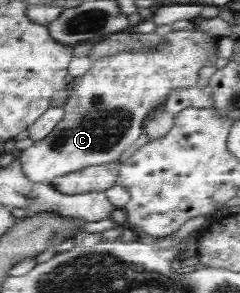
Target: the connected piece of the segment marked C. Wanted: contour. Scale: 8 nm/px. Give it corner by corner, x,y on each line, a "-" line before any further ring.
200,31
171,32
166,51
119,53
110,57
103,57
91,62
91,68
82,76
71,81
71,94
64,104
64,115
53,127
53,130
33,144
21,151
18,162
25,179
35,183
50,183
54,178
75,173
89,166
113,164
139,138
144,130
143,122
151,110
163,107
169,90
177,86
193,86
198,82
197,74
203,66
205,57
218,58
218,40

